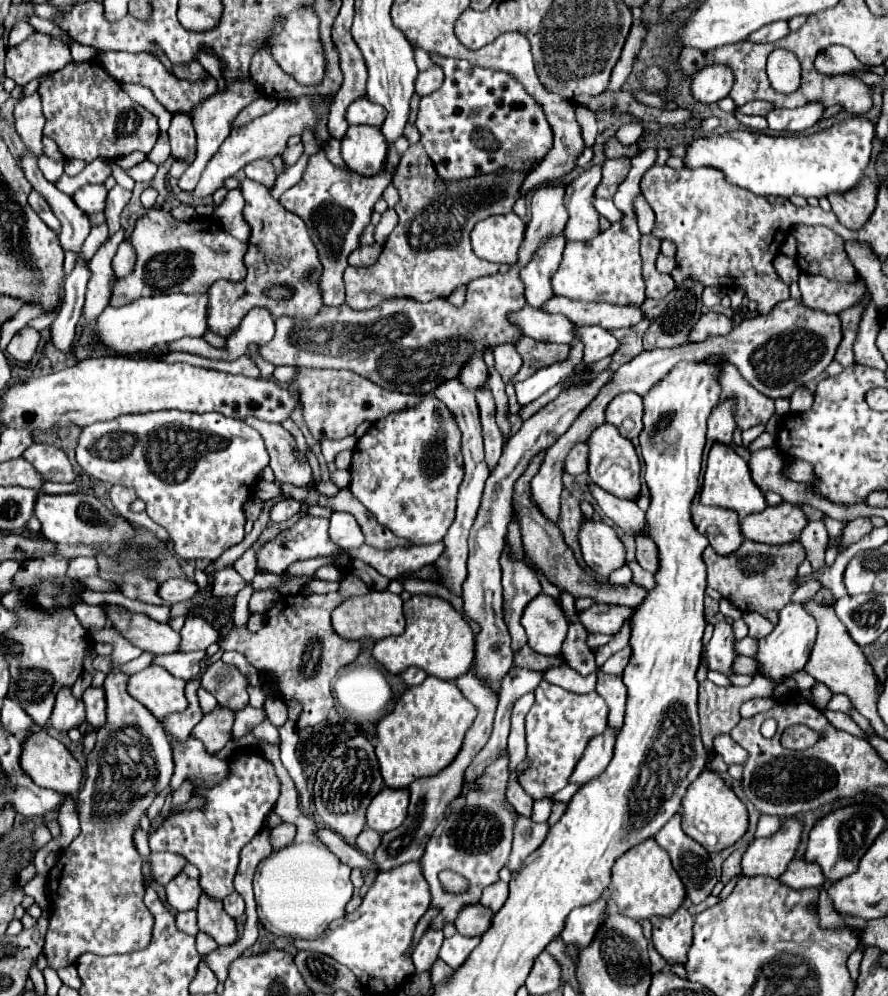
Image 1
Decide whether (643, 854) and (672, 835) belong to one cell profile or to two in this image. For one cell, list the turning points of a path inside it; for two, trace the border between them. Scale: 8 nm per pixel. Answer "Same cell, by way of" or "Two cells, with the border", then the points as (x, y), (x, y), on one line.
Two cells, with the border (654, 838), (669, 854), (672, 866), (679, 874), (683, 885), (685, 885), (687, 903)

